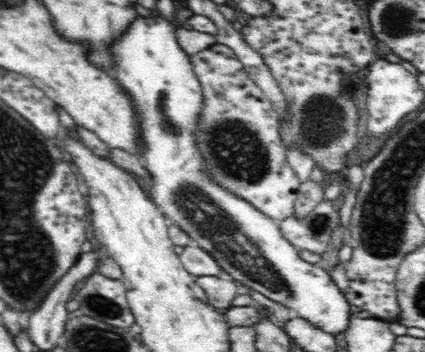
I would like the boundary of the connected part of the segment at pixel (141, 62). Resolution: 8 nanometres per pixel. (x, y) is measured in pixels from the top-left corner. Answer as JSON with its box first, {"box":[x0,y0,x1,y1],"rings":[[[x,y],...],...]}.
{"box":[113,16,349,335],"rings":[[[154,16],[154,18],[146,18],[146,20],[138,20],[116,45],[113,45],[113,52],[115,52],[116,67],[113,71],[115,77],[118,79],[119,85],[122,90],[129,94],[129,101],[132,102],[133,110],[137,113],[137,122],[140,122],[140,153],[139,157],[143,160],[143,169],[148,170],[147,177],[145,178],[146,184],[148,184],[148,194],[150,198],[153,198],[153,203],[162,211],[162,214],[168,218],[169,223],[178,225],[191,239],[197,242],[200,248],[208,251],[212,258],[221,266],[225,275],[235,280],[239,284],[244,284],[252,290],[256,290],[287,307],[293,315],[300,316],[303,319],[310,321],[310,324],[316,325],[320,329],[328,333],[335,335],[336,332],[345,332],[345,328],[348,326],[349,321],[349,302],[345,295],[340,292],[337,284],[334,282],[330,273],[317,264],[306,262],[296,251],[296,248],[289,240],[283,237],[280,227],[276,224],[273,218],[266,216],[258,209],[254,208],[254,205],[250,204],[246,199],[238,197],[236,193],[231,193],[230,190],[226,190],[224,186],[218,186],[218,182],[214,182],[214,178],[210,178],[210,174],[206,174],[206,170],[202,170],[202,152],[198,150],[198,118],[202,114],[203,106],[203,94],[202,84],[198,82],[198,75],[194,73],[194,65],[190,62],[190,55],[182,49],[179,44],[179,37],[176,36],[176,28],[179,28],[181,23],[178,20],[170,20],[164,16]]]}

